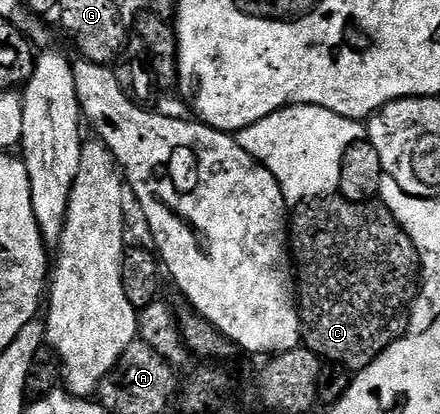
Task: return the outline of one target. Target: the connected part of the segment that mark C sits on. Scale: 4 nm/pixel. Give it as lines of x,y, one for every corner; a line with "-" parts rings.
339,196
309,198
301,202
290,214
290,254
294,259
294,278
298,283
298,305
300,308
300,324
302,342
309,350
313,350
321,360
336,363
352,372
366,369
369,364
390,344
408,334
408,317
412,311
412,302
416,299
418,287
422,281
420,255
417,254
410,236
404,231
401,219
396,219
380,200
371,202
351,202

